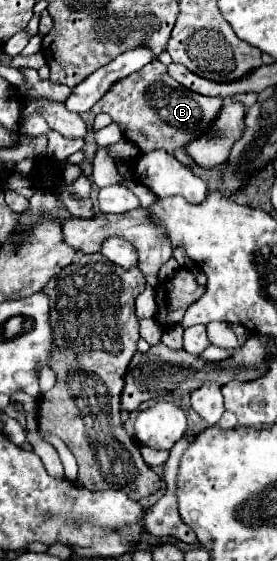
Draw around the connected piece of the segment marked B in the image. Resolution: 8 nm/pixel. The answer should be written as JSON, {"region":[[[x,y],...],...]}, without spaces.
{"region":[[[151,60],[139,72],[119,80],[119,84],[115,84],[115,88],[111,88],[111,92],[107,92],[99,104],[95,104],[93,114],[109,114],[113,122],[119,124],[125,140],[137,144],[141,152],[165,150],[175,154],[183,166],[193,166],[191,156],[183,148],[197,136],[211,130],[211,124],[219,116],[223,104],[223,98],[207,98],[183,88],[167,74],[167,66],[163,66],[159,60]]]}

